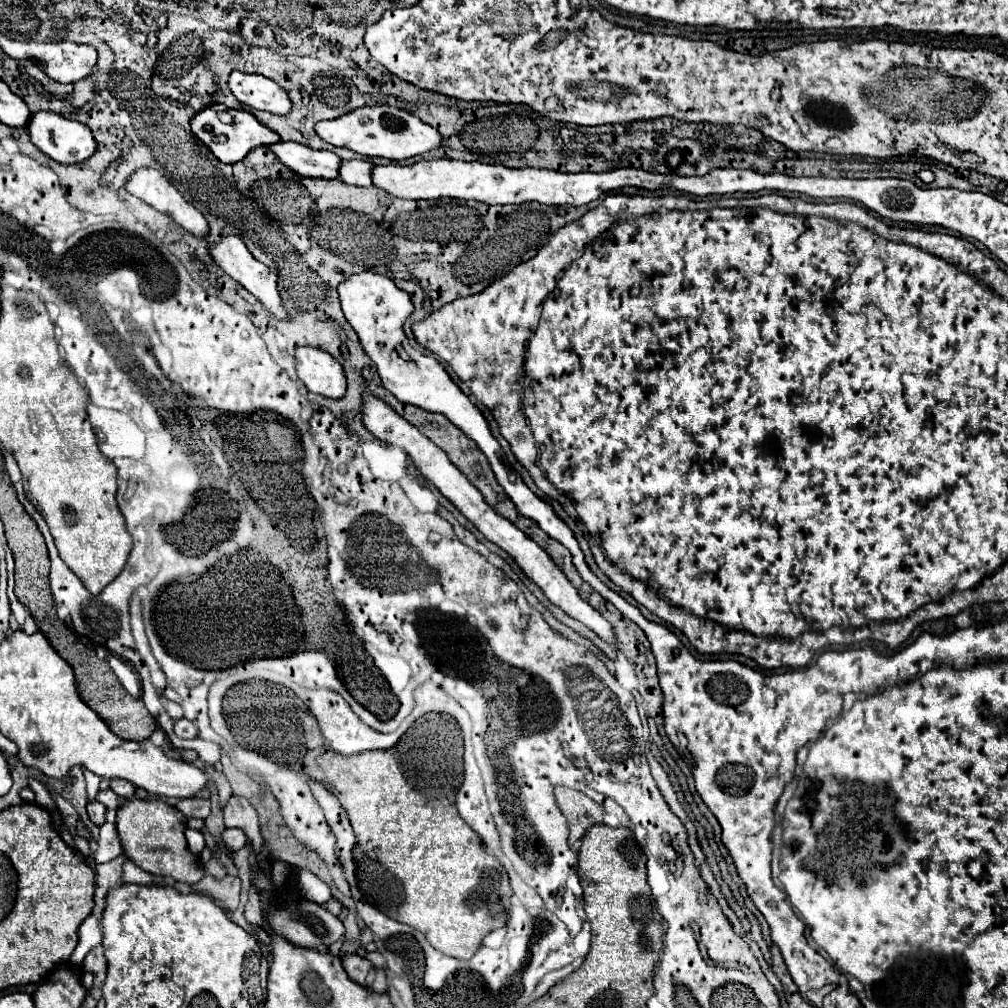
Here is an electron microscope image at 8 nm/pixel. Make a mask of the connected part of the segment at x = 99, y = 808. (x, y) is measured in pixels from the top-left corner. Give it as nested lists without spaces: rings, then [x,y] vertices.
[[[90,801],[88,803],[88,815],[90,815],[92,823],[102,825],[104,823],[104,813],[106,813],[106,805],[102,805],[98,801]]]

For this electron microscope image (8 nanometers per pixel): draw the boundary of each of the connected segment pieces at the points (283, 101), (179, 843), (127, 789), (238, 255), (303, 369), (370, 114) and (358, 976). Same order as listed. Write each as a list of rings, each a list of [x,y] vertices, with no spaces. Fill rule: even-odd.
[[[232,71],[230,75],[230,91],[244,105],[260,111],[270,111],[274,115],[286,115],[292,111],[292,101],[288,93],[264,75],[250,75],[242,71]]]
[[[160,799],[126,801],[118,809],[116,827],[124,847],[124,855],[130,861],[134,861],[140,869],[154,875],[162,875],[162,877],[170,875],[174,881],[182,881],[188,885],[194,885],[204,877],[204,869],[196,857],[204,849],[204,835],[196,829],[186,829],[186,819],[176,807],[170,807]],[[184,829],[186,829],[186,839],[184,839]]]
[[[112,779],[110,781],[110,789],[116,793],[116,795],[120,795],[120,797],[130,797],[130,795],[134,795],[134,785],[130,785],[128,781],[122,781],[122,779]]]
[[[230,235],[230,237],[222,239],[222,241],[218,241],[216,245],[212,245],[212,257],[214,257],[214,261],[216,261],[234,281],[238,281],[246,291],[250,291],[250,293],[264,305],[264,309],[266,309],[268,313],[272,313],[272,315],[278,317],[278,319],[288,319],[288,313],[286,313],[286,309],[284,309],[284,305],[282,305],[282,297],[280,297],[280,293],[278,293],[278,287],[276,287],[276,273],[274,273],[270,267],[266,267],[266,265],[262,265],[260,261],[256,261],[254,255],[246,249],[246,245],[242,243],[240,237]]]
[[[314,347],[296,349],[296,373],[308,391],[322,397],[340,399],[346,393],[346,377],[342,365],[330,353]]]
[[[392,105],[362,107],[332,121],[320,121],[316,125],[316,133],[336,147],[348,147],[366,157],[386,157],[392,161],[402,161],[442,147],[442,135],[434,127]]]
[[[346,955],[346,957],[342,959],[342,965],[344,965],[344,969],[346,969],[346,973],[348,973],[348,977],[350,977],[352,981],[356,981],[356,983],[362,985],[362,987],[368,987],[368,985],[366,985],[366,975],[368,975],[368,971],[372,969],[372,965],[370,965],[364,957]]]

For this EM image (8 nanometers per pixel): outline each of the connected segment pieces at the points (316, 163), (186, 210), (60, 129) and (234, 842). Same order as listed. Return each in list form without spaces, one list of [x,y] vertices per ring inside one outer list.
[[[282,141],[270,145],[270,149],[284,165],[288,165],[302,177],[322,177],[322,179],[340,177],[342,159],[332,151],[316,151],[302,143],[282,143]]]
[[[138,169],[138,173],[132,173],[126,183],[126,191],[156,211],[170,215],[186,233],[200,239],[208,237],[208,223],[204,215],[194,205],[190,205],[156,169]]]
[[[50,111],[34,113],[28,125],[32,143],[58,163],[74,165],[90,159],[98,143],[88,125],[64,119]]]
[[[234,827],[234,829],[226,829],[224,831],[224,841],[228,843],[228,847],[232,847],[232,849],[242,849],[246,843],[248,843],[248,837],[246,837],[246,833],[242,831],[242,829],[238,829],[238,827]]]

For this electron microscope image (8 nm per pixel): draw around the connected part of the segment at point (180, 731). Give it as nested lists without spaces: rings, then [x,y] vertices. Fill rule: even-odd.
[[[180,719],[174,725],[174,733],[180,739],[194,739],[194,737],[198,737],[198,727],[192,721],[188,721],[188,719]]]

